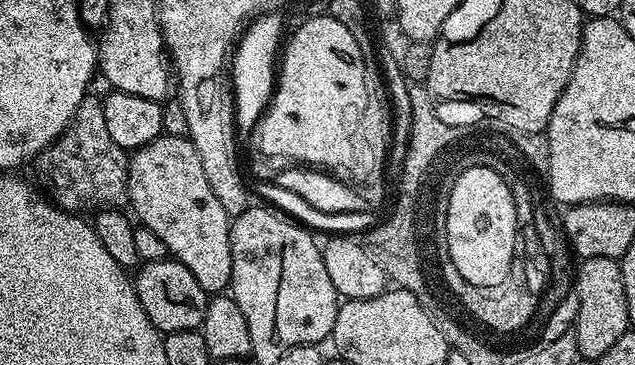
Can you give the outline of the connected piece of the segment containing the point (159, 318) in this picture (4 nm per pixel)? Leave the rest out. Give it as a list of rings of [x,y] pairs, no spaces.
[[[172,259],[147,261],[136,273],[132,278],[133,289],[137,292],[143,311],[147,311],[147,319],[151,319],[156,329],[161,330],[162,334],[200,330],[207,315],[210,294],[203,287],[199,287],[199,279],[195,279],[195,275],[191,275],[191,271],[187,271],[183,263]]]

